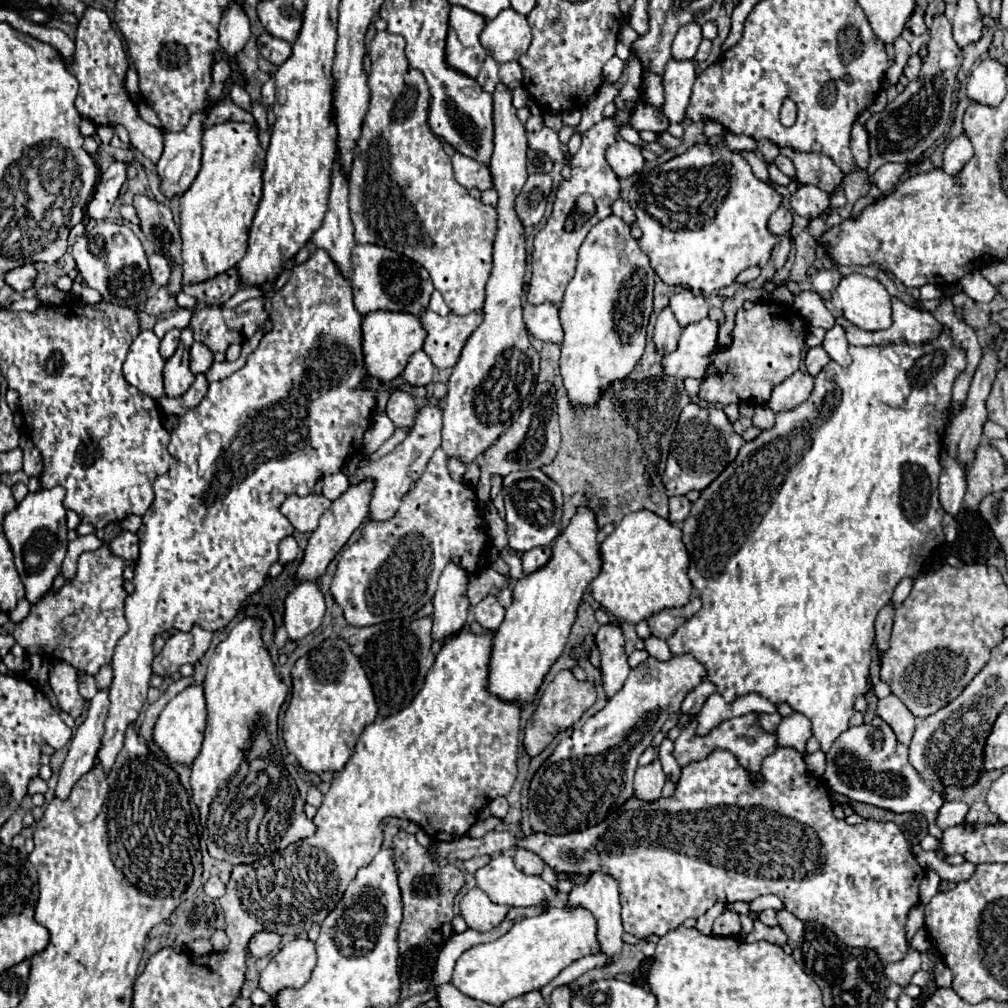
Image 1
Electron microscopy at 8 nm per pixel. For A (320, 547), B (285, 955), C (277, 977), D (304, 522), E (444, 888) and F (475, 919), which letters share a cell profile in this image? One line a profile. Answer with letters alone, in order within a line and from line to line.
A
B C
D
E
F

